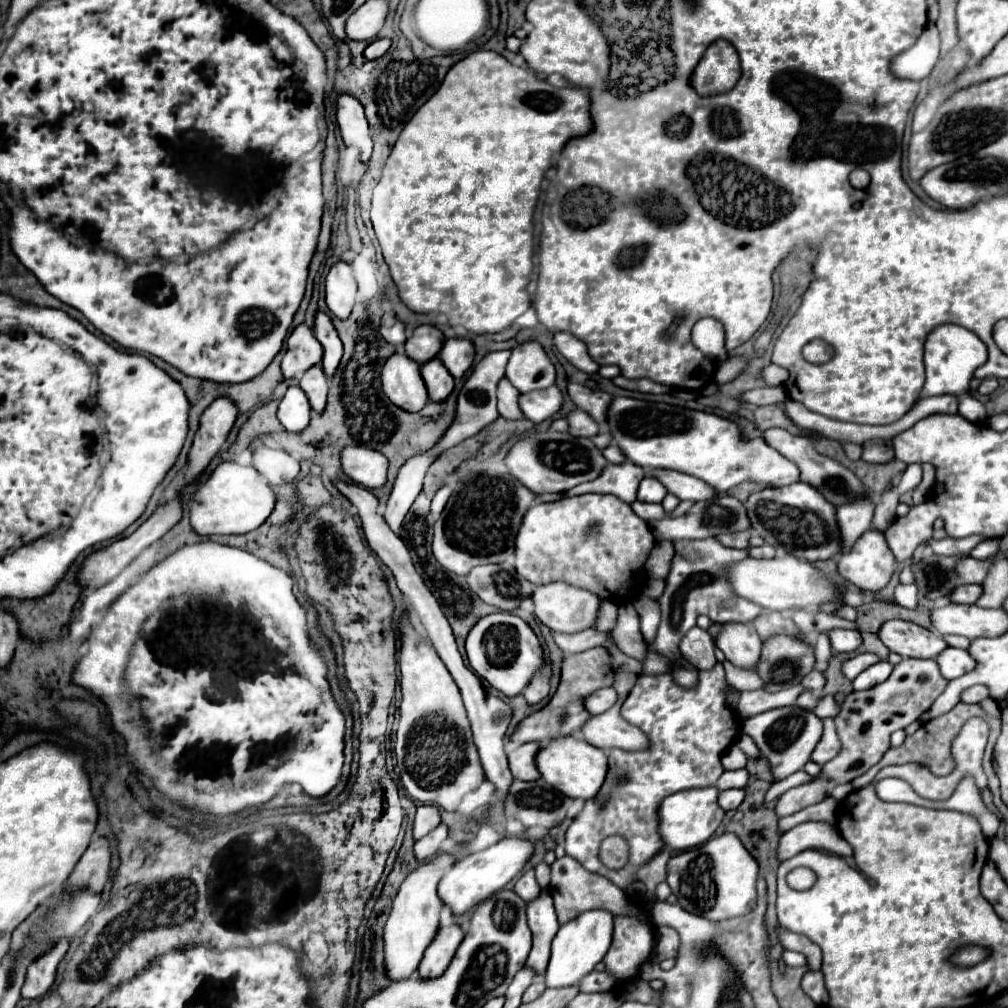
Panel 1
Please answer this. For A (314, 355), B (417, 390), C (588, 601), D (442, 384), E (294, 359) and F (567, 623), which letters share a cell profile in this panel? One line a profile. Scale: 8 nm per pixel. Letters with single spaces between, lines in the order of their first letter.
A E
B
C F
D

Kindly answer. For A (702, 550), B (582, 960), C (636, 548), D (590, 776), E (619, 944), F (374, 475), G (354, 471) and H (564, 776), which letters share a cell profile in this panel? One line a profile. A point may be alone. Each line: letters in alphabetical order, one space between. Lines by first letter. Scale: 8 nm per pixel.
A
B
C
D H
E
F G

